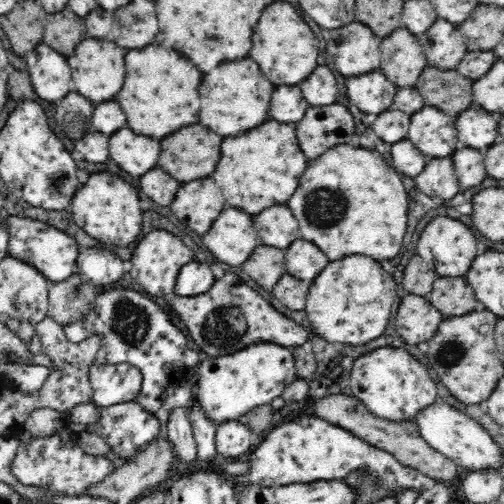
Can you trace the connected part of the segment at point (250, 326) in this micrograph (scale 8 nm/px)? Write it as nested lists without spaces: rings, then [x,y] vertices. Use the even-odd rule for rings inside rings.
[[[236,274],[215,278],[210,290],[204,294],[189,297],[174,294],[170,304],[172,310],[180,316],[181,322],[186,324],[192,340],[201,348],[203,356],[232,354],[252,342],[275,342],[291,348],[301,346],[308,340],[308,332],[300,324],[278,312]]]

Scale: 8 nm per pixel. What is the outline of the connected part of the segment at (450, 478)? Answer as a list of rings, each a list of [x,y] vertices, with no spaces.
[[[330,395],[318,400],[308,402],[312,409],[312,415],[322,418],[333,425],[351,432],[356,437],[370,443],[370,445],[394,455],[400,464],[415,468],[430,478],[451,483],[455,482],[459,474],[459,466],[438,451],[432,449],[418,431],[418,425],[408,420],[386,420],[372,414],[368,407],[354,396]]]

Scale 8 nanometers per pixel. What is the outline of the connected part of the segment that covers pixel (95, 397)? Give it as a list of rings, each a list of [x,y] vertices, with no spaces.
[[[93,363],[89,381],[93,388],[92,400],[100,407],[108,407],[134,401],[142,391],[143,376],[134,365]]]

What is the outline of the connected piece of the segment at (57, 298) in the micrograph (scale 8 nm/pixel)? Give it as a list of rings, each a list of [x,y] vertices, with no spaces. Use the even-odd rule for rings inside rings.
[[[77,272],[62,282],[50,282],[48,292],[48,317],[61,325],[78,320],[98,295],[95,285]]]

